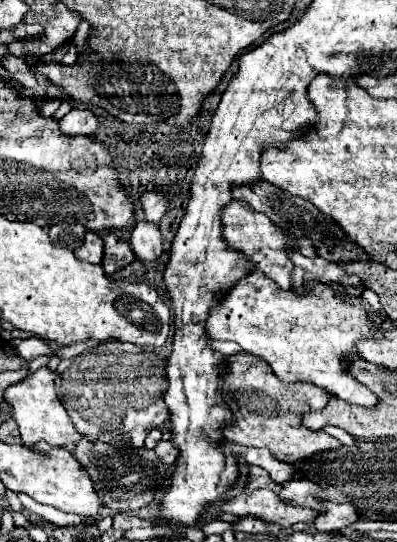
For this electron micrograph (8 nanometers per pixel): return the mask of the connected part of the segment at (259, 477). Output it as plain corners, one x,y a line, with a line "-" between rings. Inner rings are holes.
250,466
250,482
248,482
248,490
260,490
260,488
268,488
272,492
280,492
282,490
282,484
276,484
272,482
270,474
264,470
264,468
256,468
256,466

